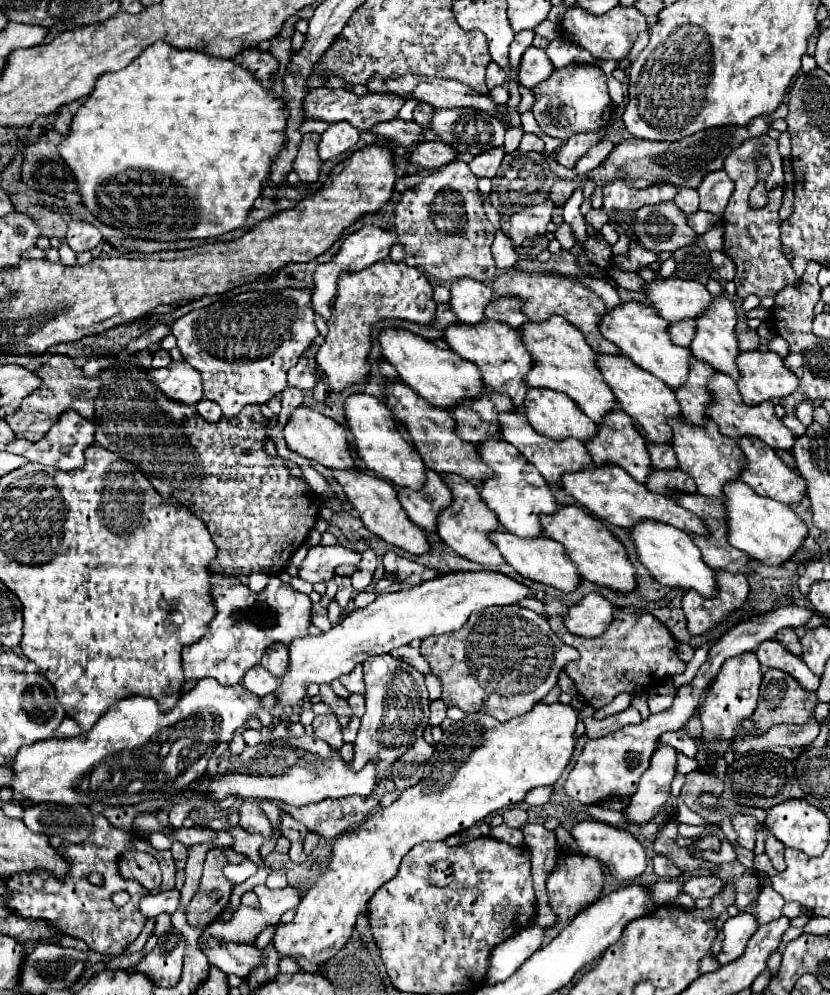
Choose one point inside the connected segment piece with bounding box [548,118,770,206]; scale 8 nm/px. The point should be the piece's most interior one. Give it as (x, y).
(642, 163)

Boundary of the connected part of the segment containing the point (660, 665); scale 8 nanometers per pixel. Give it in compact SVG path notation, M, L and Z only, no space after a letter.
M616 610L612 624L598 638L580 638L570 634L560 616L552 616L548 622L560 640L580 650L580 660L570 662L564 670L574 680L580 698L596 710L610 704L620 692L636 694L656 688L660 682L686 670L686 664L676 654L678 644L670 630L648 612Z

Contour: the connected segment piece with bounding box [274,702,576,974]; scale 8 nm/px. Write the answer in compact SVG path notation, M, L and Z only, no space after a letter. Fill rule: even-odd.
M536 704L528 714L508 722L496 722L496 718L486 714L466 714L464 720L452 722L442 740L436 744L432 758L426 762L424 778L400 792L400 796L388 806L374 812L358 828L342 834L334 846L328 870L318 876L316 884L304 894L296 918L290 924L278 924L274 934L274 946L280 956L288 956L296 962L298 970L318 974L330 958L334 958L350 940L356 918L366 912L366 904L372 894L392 880L398 872L402 856L406 856L416 844L426 840L446 840L452 834L460 834L484 820L488 814L522 802L524 796L538 786L554 784L564 768L568 766L574 752L574 728L576 728L576 710L566 704ZM458 752L470 752L468 758L458 758Z

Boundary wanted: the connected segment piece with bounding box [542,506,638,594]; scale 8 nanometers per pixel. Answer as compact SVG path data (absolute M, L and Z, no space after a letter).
M562 506L558 514L552 514L552 516L544 514L542 526L548 538L564 544L568 558L580 568L580 574L584 580L610 588L614 592L622 592L622 594L630 594L636 590L636 584L638 584L636 568L628 560L624 544L604 526L600 518L576 506Z

